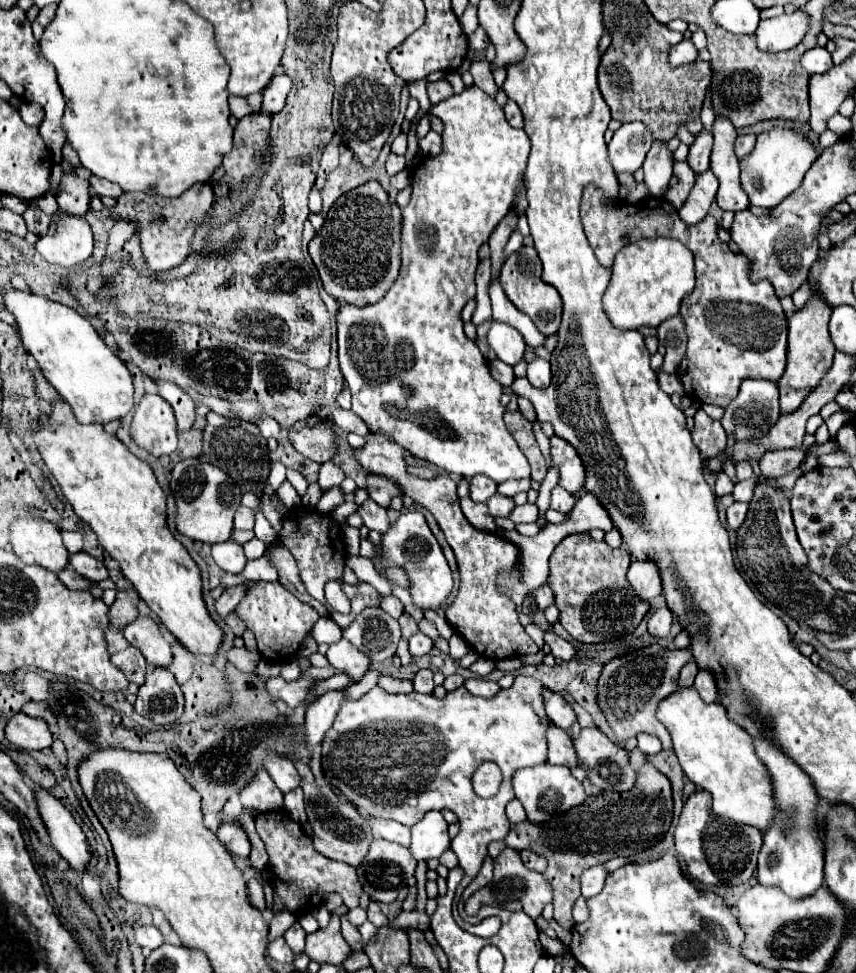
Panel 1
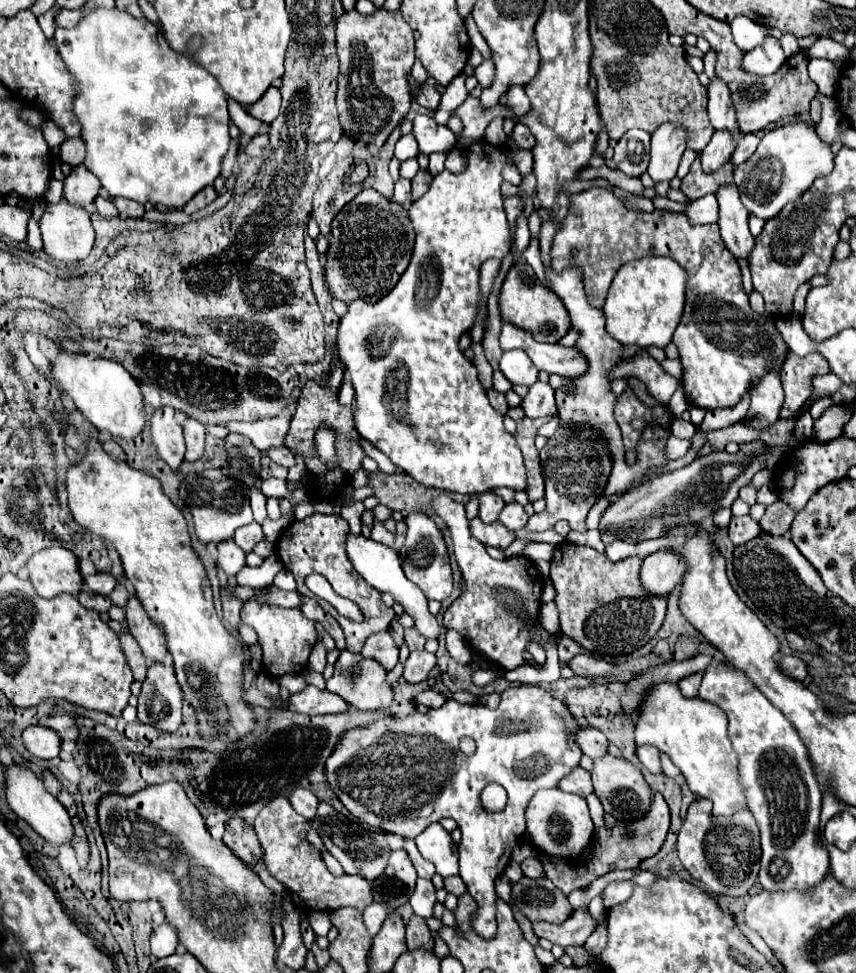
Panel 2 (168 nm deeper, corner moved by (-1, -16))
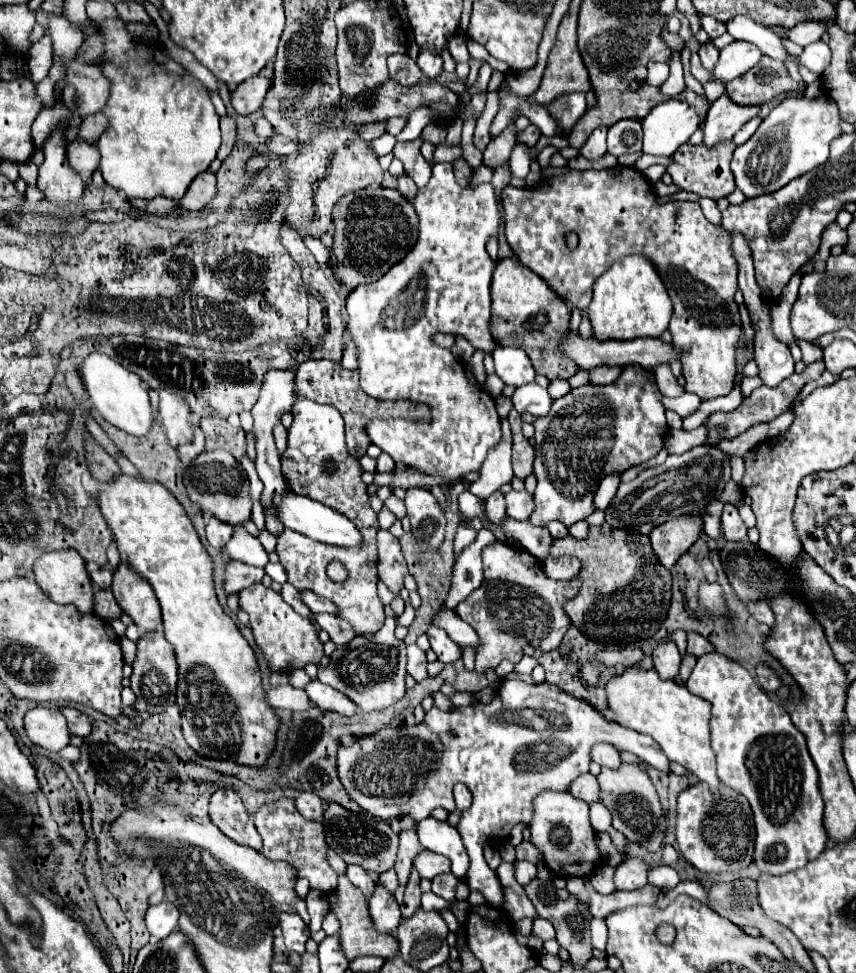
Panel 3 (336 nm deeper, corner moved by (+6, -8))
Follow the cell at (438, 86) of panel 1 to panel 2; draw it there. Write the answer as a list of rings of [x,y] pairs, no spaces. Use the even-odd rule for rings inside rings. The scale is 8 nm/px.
[[[423,82],[423,84],[419,86],[419,92],[417,92],[417,104],[421,104],[421,106],[433,110],[433,108],[439,106],[439,100],[441,100],[441,94],[437,92],[435,86],[431,86],[431,84],[427,84],[427,82]]]

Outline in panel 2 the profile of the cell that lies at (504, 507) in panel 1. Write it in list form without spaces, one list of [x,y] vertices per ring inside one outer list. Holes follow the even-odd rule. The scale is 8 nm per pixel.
[[[517,502],[507,504],[507,506],[503,508],[501,516],[499,516],[499,522],[503,522],[503,524],[505,524],[507,528],[511,528],[513,532],[521,530],[521,528],[527,524],[527,520],[529,520],[529,516],[527,516],[525,508],[523,508],[521,504],[517,504]]]

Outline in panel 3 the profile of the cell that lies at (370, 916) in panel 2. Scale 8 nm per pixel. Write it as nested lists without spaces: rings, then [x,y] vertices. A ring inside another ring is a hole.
[[[388,870],[388,872],[382,872],[378,880],[380,880],[378,884],[380,884],[384,890],[388,890],[388,892],[394,892],[394,890],[398,888],[398,884],[396,884],[396,874],[394,874],[392,870]]]

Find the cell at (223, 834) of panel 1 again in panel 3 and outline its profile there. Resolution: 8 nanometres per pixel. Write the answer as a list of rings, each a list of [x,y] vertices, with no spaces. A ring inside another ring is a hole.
[[[226,788],[216,790],[210,798],[210,818],[212,822],[236,844],[260,850],[260,834],[254,828],[254,822],[250,814],[246,812],[240,796]]]

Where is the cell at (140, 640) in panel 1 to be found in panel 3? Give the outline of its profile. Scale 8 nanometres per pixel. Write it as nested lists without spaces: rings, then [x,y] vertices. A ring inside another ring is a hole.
[[[124,562],[114,572],[112,592],[118,606],[132,618],[140,632],[158,630],[162,624],[162,614],[160,604],[152,594],[152,586],[148,586],[146,580],[138,580],[138,576]]]

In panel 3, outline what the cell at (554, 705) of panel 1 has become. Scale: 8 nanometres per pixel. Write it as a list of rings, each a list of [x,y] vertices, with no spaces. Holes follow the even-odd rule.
[[[606,742],[594,744],[592,750],[590,750],[590,756],[592,756],[592,762],[596,762],[596,764],[600,764],[600,766],[618,768],[618,764],[620,764],[618,750],[616,750],[612,744],[606,744]]]

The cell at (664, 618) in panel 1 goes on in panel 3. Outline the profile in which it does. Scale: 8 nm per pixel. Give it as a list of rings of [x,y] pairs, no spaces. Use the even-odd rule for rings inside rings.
[[[664,640],[660,642],[654,652],[652,652],[652,660],[654,660],[654,668],[656,672],[660,674],[660,678],[674,678],[678,674],[678,668],[680,668],[680,652],[676,648],[674,642],[670,640]]]

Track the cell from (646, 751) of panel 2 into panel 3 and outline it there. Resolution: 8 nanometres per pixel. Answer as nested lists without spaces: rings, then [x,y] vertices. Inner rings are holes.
[[[504,678],[496,690],[492,702],[472,702],[464,708],[450,708],[440,710],[432,706],[426,712],[424,722],[420,724],[402,724],[402,726],[384,726],[376,734],[364,734],[356,738],[352,746],[338,748],[338,776],[348,792],[348,796],[366,812],[376,818],[396,818],[396,816],[410,816],[416,822],[428,818],[434,808],[444,808],[448,812],[456,810],[452,788],[454,784],[462,782],[472,792],[472,806],[460,812],[458,832],[462,836],[464,848],[470,858],[470,868],[466,874],[466,884],[470,890],[480,892],[490,906],[500,908],[504,904],[504,892],[496,872],[484,860],[484,846],[490,842],[494,848],[500,848],[508,842],[510,830],[518,822],[530,824],[532,820],[532,798],[536,792],[548,790],[568,790],[568,784],[588,772],[590,764],[590,746],[596,742],[614,744],[618,750],[628,750],[636,754],[642,762],[668,772],[666,756],[662,748],[646,734],[638,734],[628,730],[616,722],[608,722],[600,712],[596,712],[588,702],[574,698],[556,686],[544,684],[530,684],[522,680]]]

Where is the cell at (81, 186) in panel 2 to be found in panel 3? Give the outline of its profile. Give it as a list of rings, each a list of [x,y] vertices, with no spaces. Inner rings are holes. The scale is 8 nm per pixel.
[[[74,140],[68,146],[68,164],[86,182],[94,174],[94,170],[98,168],[98,162],[100,162],[100,154],[96,152],[96,146],[90,146],[90,144],[84,144],[78,140]]]

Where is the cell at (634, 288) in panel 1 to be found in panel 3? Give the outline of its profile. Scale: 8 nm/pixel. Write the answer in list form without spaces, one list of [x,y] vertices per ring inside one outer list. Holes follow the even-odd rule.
[[[624,256],[594,282],[594,298],[588,306],[588,318],[594,336],[602,340],[658,338],[670,322],[672,302],[656,266],[646,256]]]

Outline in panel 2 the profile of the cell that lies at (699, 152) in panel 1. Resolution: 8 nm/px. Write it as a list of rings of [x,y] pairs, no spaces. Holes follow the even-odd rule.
[[[723,130],[715,132],[711,142],[703,148],[703,152],[699,156],[701,164],[703,164],[703,172],[711,174],[711,172],[719,170],[723,164],[727,164],[735,146],[737,146],[737,142],[731,136],[731,132],[723,132]]]

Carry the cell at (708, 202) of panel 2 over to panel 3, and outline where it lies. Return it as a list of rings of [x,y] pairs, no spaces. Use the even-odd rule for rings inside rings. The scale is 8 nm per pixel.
[[[700,198],[700,208],[706,216],[706,220],[710,220],[712,224],[720,224],[720,210],[716,208],[716,202],[714,200],[708,200],[708,198]]]

